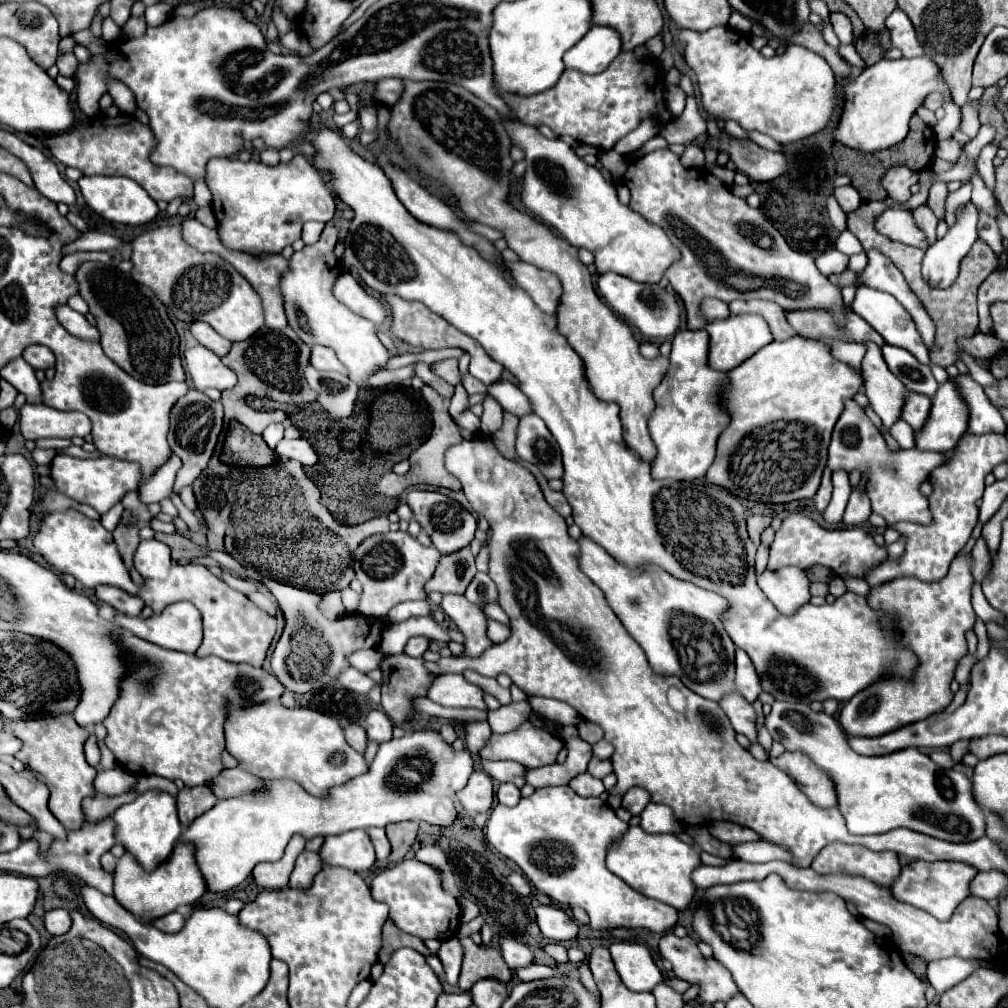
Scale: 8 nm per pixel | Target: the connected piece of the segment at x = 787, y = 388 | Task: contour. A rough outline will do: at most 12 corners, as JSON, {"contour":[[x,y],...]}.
{"contour":[[805,337],[725,375],[705,479],[813,497],[863,377]]}

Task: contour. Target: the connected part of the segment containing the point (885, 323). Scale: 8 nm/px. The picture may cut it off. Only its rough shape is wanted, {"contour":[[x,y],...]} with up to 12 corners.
{"contour":[[861,285],[851,309],[885,343],[929,365],[915,321],[893,295]]}

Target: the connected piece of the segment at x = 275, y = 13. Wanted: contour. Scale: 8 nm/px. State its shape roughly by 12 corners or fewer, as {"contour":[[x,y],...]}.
{"contour":[[276,4],[271,20],[277,25],[279,35],[291,31],[289,19]]}

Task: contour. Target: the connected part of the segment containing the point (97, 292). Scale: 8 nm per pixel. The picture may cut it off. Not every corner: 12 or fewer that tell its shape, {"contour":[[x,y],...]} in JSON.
{"contour":[[93,261],[75,281],[101,347],[149,385],[185,381],[151,289]]}

